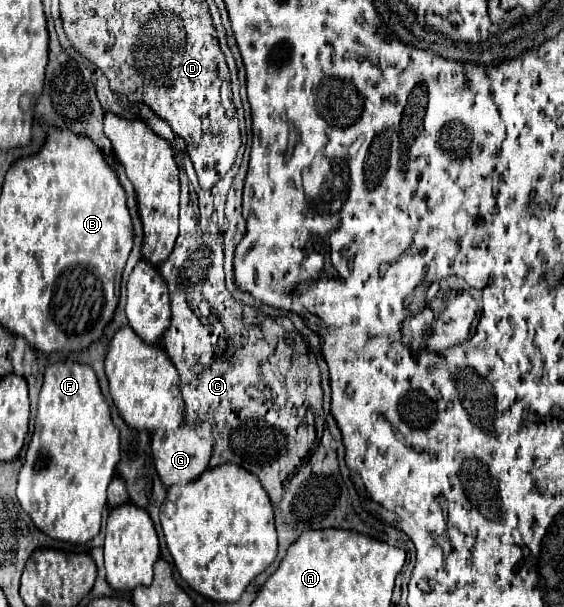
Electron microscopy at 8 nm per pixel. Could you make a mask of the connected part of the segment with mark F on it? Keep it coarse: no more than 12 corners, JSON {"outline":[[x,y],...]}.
{"outline":[[49,364],[17,482],[47,536],[99,534],[119,458],[91,366]]}

